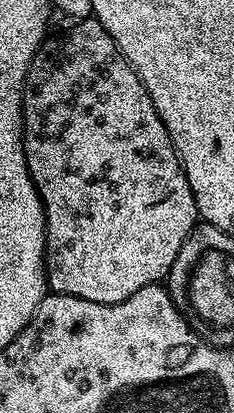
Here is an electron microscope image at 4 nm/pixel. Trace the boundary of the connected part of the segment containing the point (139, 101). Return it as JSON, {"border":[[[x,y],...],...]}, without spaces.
{"border":[[[80,19],[69,25],[72,26],[65,33],[57,37],[49,36],[37,48],[28,68],[24,80],[24,154],[34,187],[44,204],[44,275],[47,288],[54,293],[90,299],[90,303],[113,305],[130,299],[134,291],[142,291],[142,287],[163,282],[167,278],[168,272],[174,267],[174,259],[178,259],[178,251],[182,251],[182,243],[186,243],[198,224],[198,214],[194,191],[190,191],[190,183],[180,166],[176,148],[150,99],[147,87],[120,54],[120,48],[114,39],[110,39],[106,27],[102,27],[100,21]]]}

